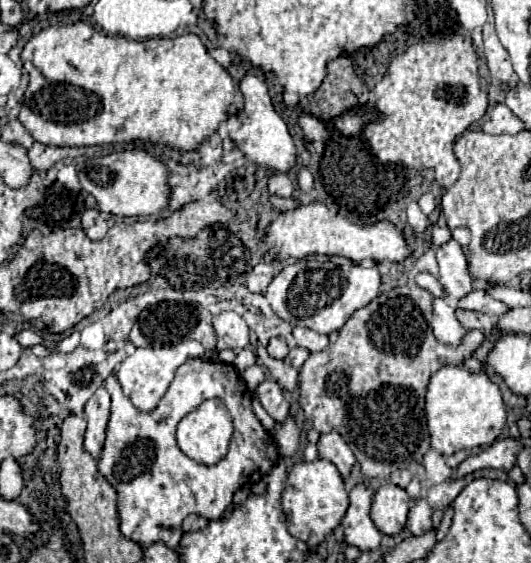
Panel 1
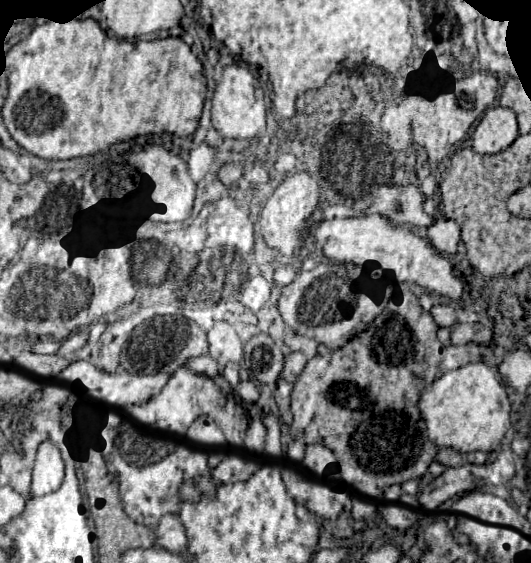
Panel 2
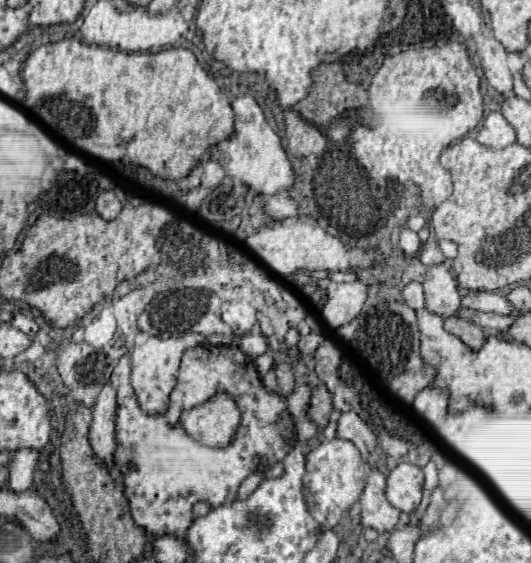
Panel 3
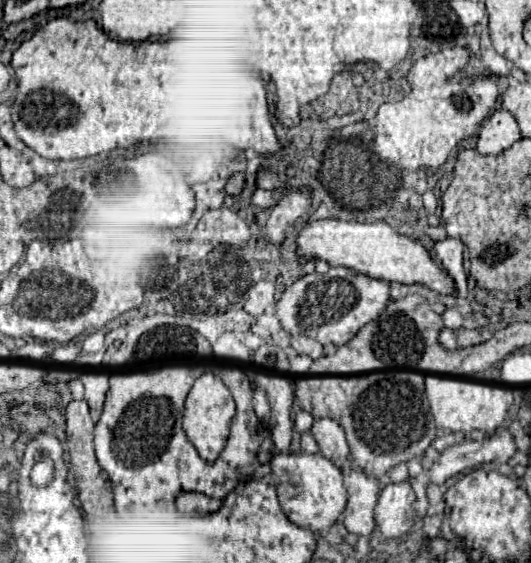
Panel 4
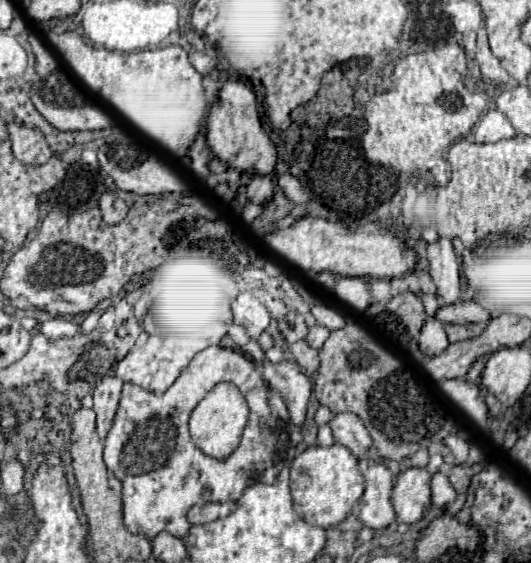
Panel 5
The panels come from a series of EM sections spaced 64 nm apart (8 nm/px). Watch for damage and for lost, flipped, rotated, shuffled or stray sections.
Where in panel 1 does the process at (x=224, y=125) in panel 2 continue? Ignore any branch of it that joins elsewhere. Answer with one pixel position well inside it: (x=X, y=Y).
(x=258, y=131)

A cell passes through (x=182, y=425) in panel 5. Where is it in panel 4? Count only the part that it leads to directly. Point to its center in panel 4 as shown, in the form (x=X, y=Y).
(x=139, y=441)

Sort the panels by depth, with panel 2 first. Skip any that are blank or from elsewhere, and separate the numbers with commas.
2, 4, 5, 1, 3

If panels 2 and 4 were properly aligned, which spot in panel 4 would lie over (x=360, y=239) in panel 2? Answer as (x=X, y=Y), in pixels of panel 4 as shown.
(x=363, y=243)

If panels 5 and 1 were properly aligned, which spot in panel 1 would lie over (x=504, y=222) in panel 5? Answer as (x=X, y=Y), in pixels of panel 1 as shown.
(x=511, y=215)

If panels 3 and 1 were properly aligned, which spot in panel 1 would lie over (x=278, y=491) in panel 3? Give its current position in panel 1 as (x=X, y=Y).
(x=263, y=509)

